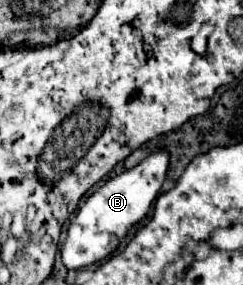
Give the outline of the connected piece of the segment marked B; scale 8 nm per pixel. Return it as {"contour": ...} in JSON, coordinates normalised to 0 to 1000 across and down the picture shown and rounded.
{"contour":[[[650,530],[634,544],[609,544],[551,593],[494,607],[486,621],[436,635],[403,670],[387,670],[296,768],[280,796],[280,832],[247,874],[255,923],[272,930],[272,944],[337,944],[469,888],[527,825],[527,811],[609,754],[617,719],[650,691],[683,628],[683,593],[691,537]]]}

